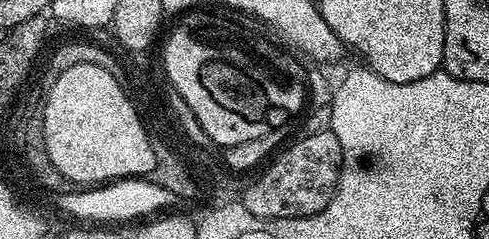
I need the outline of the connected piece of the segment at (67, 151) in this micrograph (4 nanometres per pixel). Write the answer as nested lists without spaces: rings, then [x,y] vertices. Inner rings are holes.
[[[90,63],[67,68],[50,88],[45,100],[44,143],[54,168],[58,168],[63,178],[79,184],[105,184],[115,179],[133,178],[133,171],[148,170],[152,166],[145,135],[141,134],[132,110],[121,97],[120,91],[124,88],[105,68]]]

